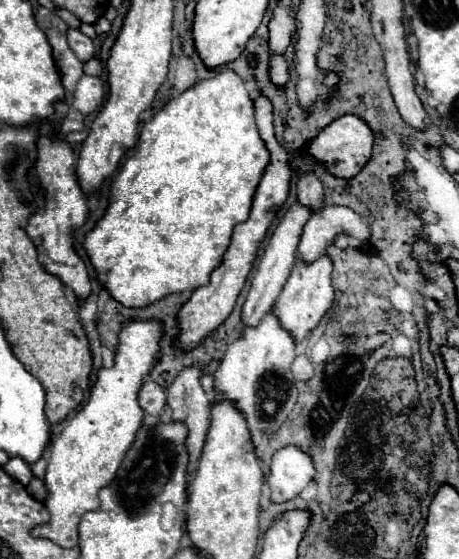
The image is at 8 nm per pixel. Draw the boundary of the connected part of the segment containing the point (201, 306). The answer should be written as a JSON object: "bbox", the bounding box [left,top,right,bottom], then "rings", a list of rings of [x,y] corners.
{"bbox":[177,92,291,350],"rings":[[[261,92],[255,98],[255,120],[257,120],[259,134],[263,136],[263,140],[265,140],[265,144],[267,144],[267,148],[271,152],[271,162],[269,162],[269,166],[267,166],[267,170],[265,170],[265,174],[263,174],[263,178],[259,182],[259,188],[257,188],[257,194],[255,194],[255,200],[253,200],[253,208],[251,208],[249,220],[239,224],[239,226],[235,226],[235,230],[233,230],[231,246],[225,252],[223,264],[217,270],[213,270],[209,284],[197,288],[193,292],[193,296],[189,298],[189,302],[179,310],[181,334],[177,338],[177,344],[181,348],[185,348],[185,350],[201,344],[201,340],[209,332],[213,332],[231,314],[231,310],[233,310],[233,306],[237,302],[237,296],[239,296],[239,292],[245,286],[245,280],[247,280],[247,274],[251,270],[251,264],[253,264],[253,260],[257,256],[257,248],[259,248],[261,240],[267,234],[267,228],[271,226],[271,222],[275,218],[275,210],[279,210],[279,206],[287,200],[287,194],[289,194],[289,180],[291,180],[289,154],[275,140],[275,134],[273,134],[273,104]]]}

